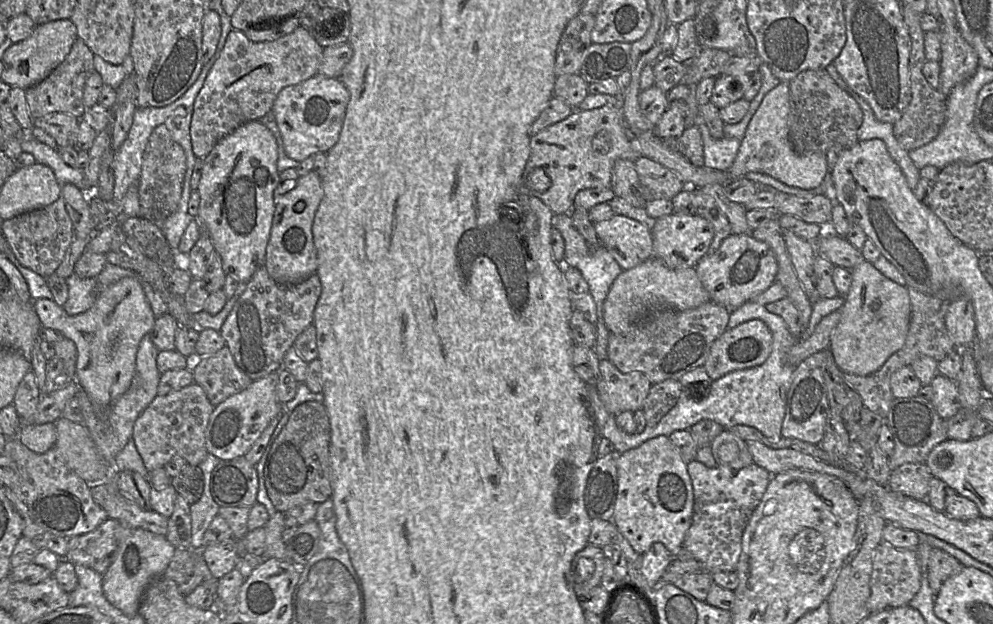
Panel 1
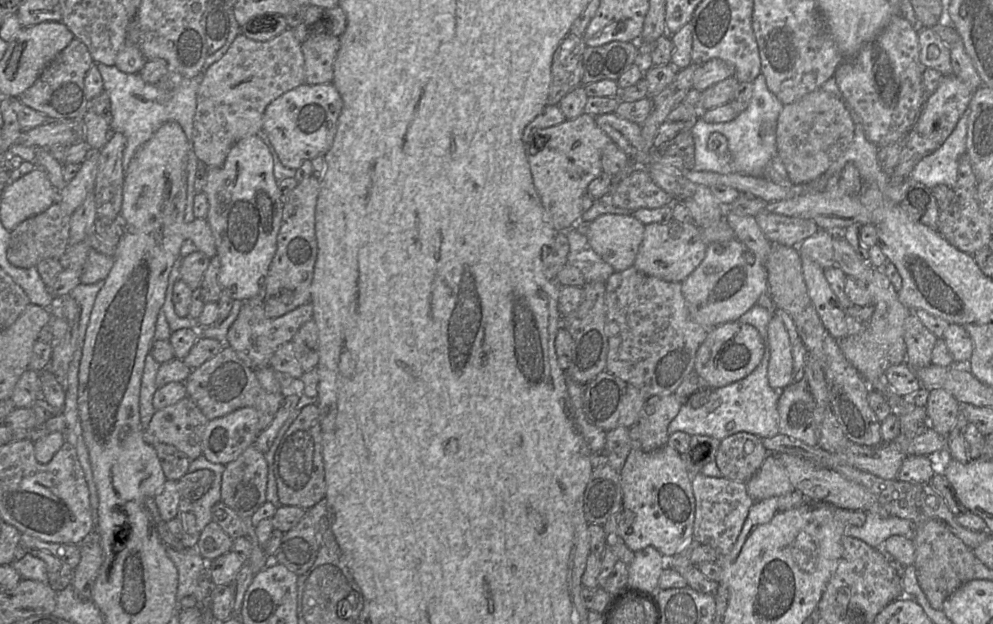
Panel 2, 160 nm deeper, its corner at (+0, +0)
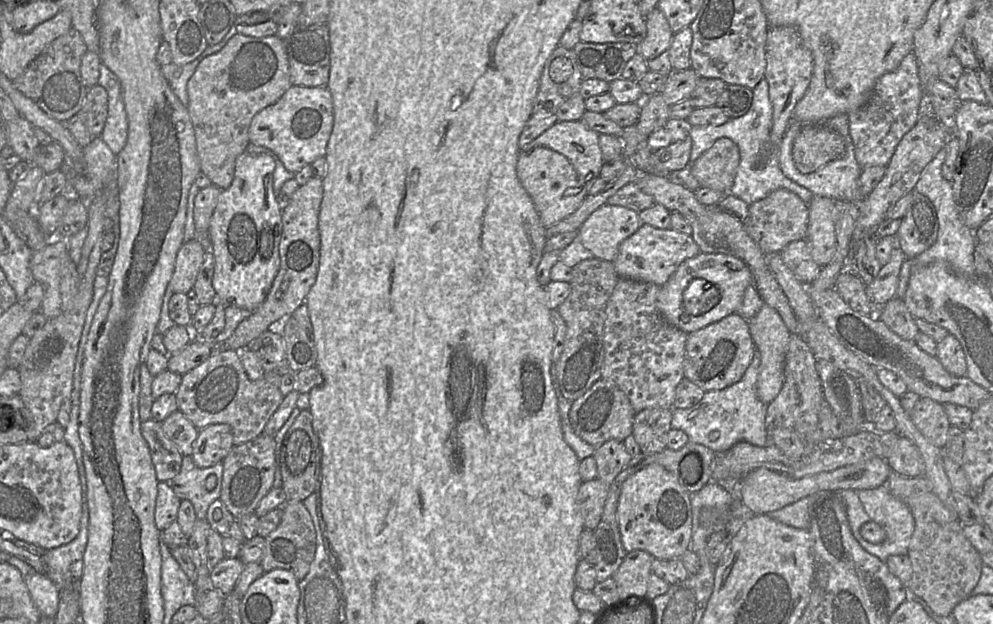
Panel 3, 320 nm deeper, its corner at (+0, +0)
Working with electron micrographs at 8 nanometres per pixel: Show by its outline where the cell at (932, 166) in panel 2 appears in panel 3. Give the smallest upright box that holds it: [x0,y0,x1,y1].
[895,146,977,299]

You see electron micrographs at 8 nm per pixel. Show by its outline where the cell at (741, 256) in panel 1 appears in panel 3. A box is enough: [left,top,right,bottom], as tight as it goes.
[656,253,753,334]

